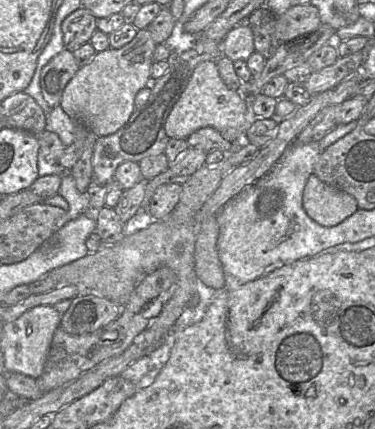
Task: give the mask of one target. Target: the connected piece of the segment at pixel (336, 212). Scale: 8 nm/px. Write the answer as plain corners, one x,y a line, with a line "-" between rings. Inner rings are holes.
314,173
304,187
303,207
312,220
325,227
338,225
358,210
353,196
324,183

